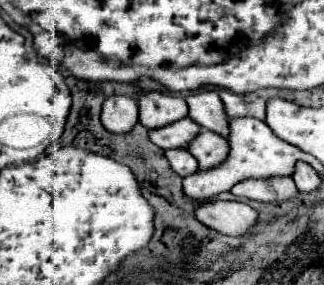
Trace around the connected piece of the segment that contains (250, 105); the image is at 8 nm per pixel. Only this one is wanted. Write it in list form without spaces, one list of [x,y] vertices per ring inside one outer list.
[[[222,89],[220,99],[222,99],[230,119],[234,119],[234,117],[254,117],[254,119],[264,121],[264,117],[266,117],[266,101],[260,99],[260,97],[236,95],[236,93],[230,93],[230,91]]]

